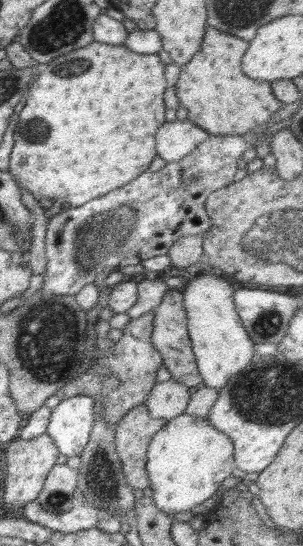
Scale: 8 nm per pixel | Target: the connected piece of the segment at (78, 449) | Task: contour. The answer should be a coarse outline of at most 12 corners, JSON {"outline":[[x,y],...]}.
{"outline":[[90,396],[61,400],[46,433],[62,460],[79,456],[94,424]]}

